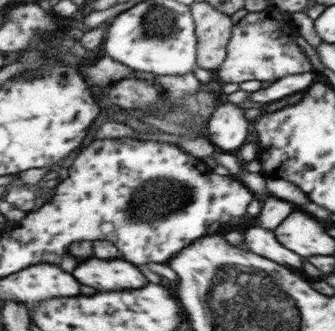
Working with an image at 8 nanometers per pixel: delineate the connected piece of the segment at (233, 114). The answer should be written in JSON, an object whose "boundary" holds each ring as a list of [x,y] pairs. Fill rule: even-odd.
{"boundary":[[[218,103],[212,112],[209,122],[209,142],[221,151],[235,153],[235,150],[245,142],[247,136],[247,120],[241,110],[233,103]]]}

